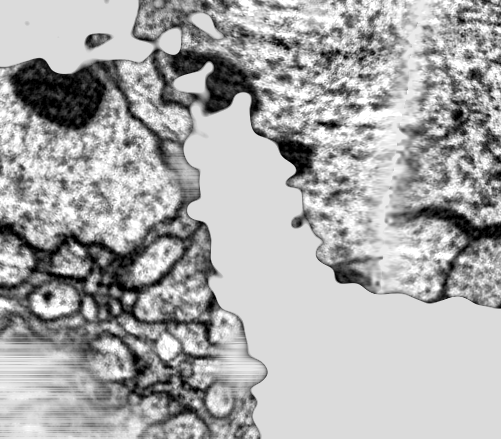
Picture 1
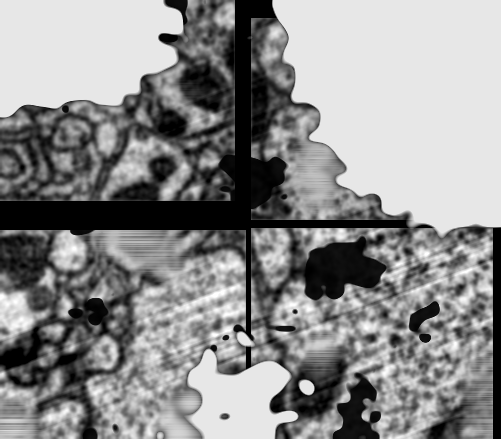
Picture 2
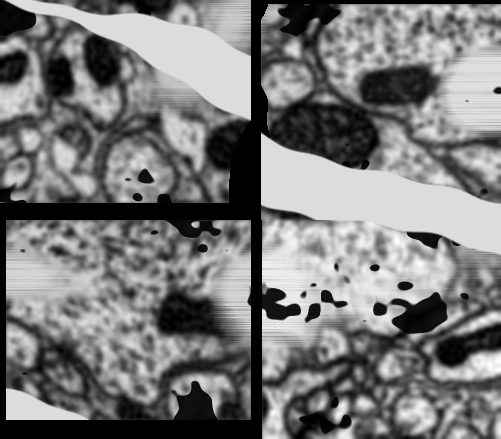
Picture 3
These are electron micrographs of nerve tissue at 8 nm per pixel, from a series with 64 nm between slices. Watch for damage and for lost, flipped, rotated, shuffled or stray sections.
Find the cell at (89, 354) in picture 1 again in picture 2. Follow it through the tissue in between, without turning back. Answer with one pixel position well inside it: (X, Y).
(68, 251)

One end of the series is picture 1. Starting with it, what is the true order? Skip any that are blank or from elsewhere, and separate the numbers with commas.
1, 3, 2

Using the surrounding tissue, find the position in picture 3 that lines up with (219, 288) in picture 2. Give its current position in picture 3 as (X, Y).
(423, 265)

